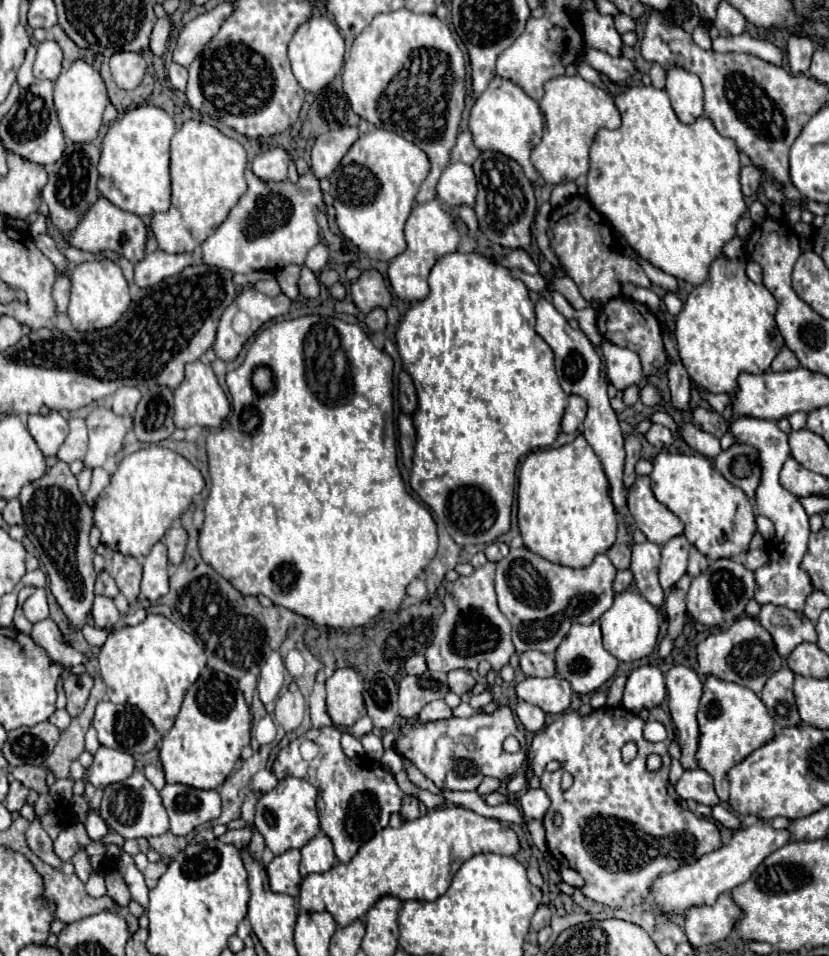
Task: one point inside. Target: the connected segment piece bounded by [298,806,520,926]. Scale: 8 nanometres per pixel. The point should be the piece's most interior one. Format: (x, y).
(417, 861)

